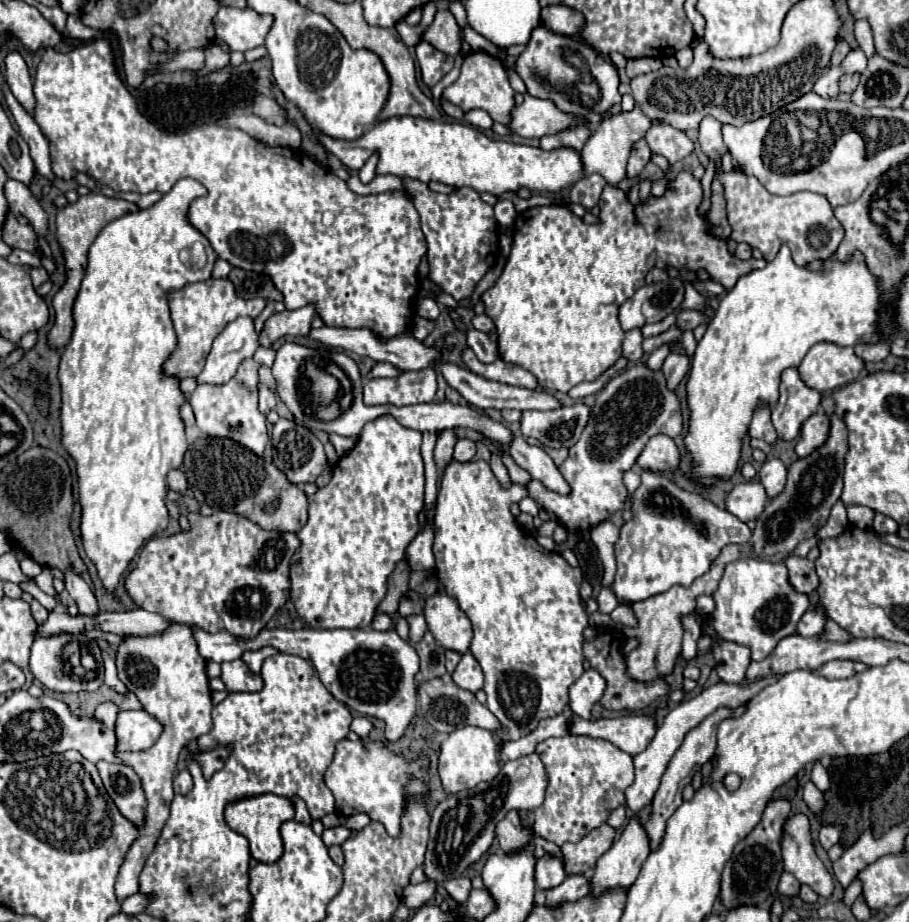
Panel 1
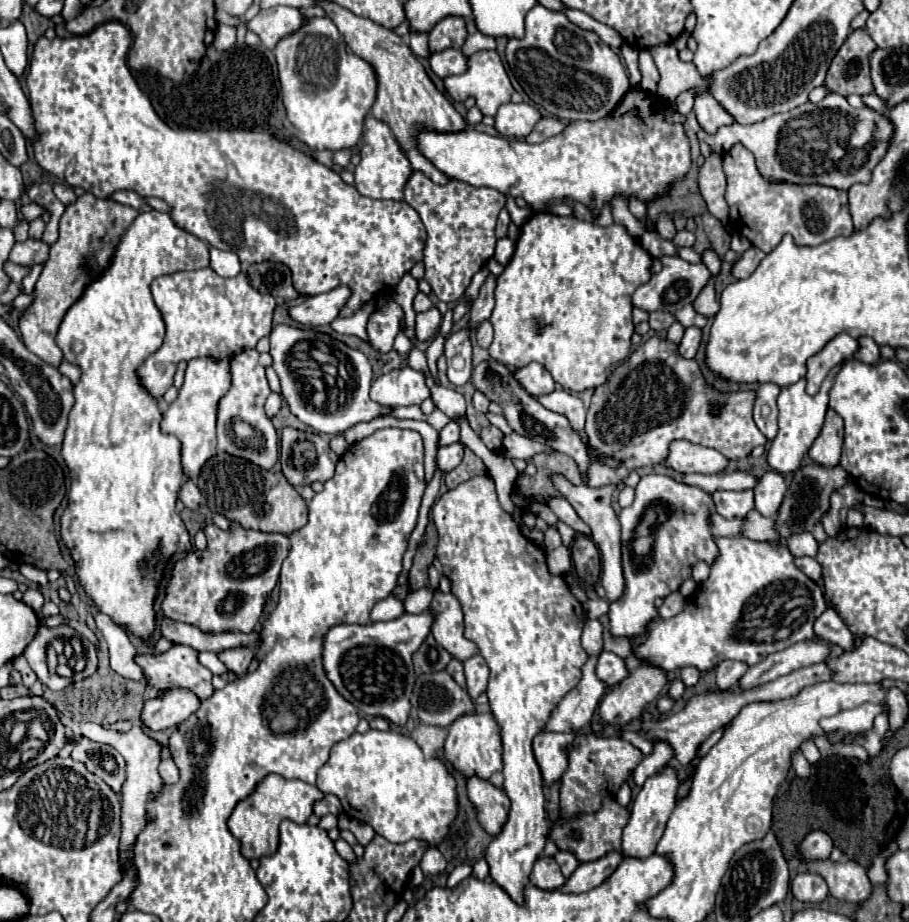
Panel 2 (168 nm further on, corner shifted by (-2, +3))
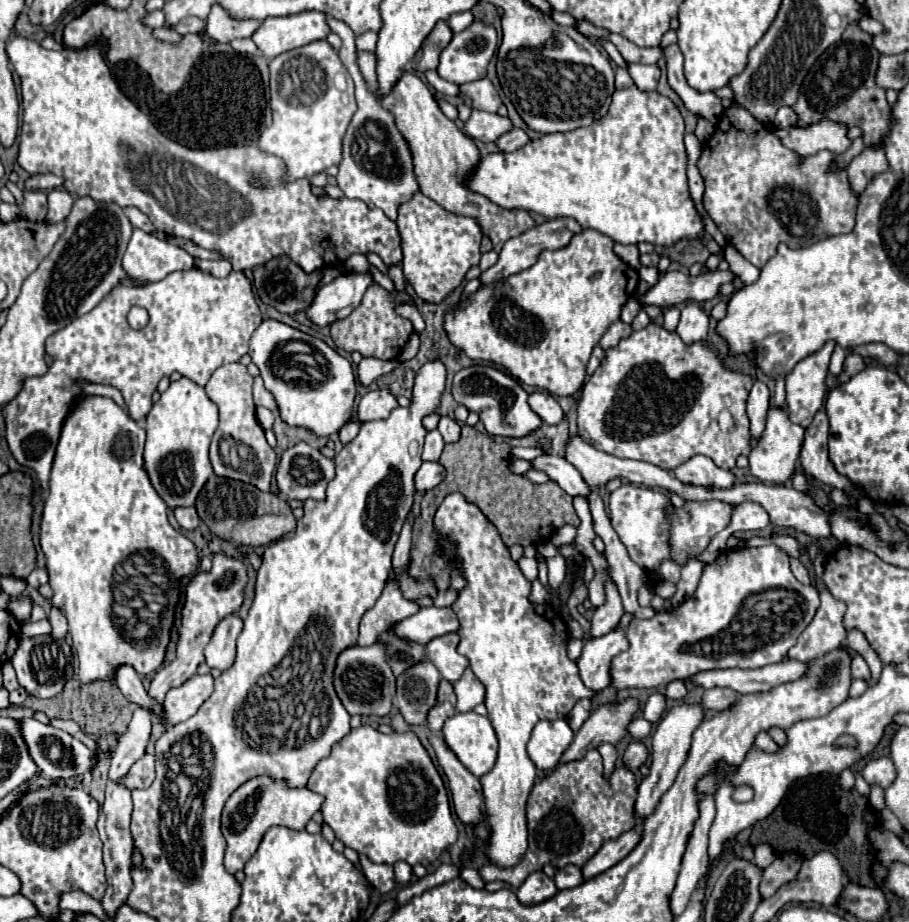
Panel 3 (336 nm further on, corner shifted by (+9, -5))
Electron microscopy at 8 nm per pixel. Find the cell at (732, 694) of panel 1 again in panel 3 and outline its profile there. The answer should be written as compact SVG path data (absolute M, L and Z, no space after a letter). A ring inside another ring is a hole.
M828 591L820 595L820 607L816 617L806 627L806 631L798 637L798 643L788 651L788 659L796 659L808 663L812 659L824 657L834 651L846 639L846 629L842 625L844 603L836 601Z

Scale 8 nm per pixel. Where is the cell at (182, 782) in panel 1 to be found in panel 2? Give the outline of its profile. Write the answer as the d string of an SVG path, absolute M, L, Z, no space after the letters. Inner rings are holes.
M171 757L161 759L161 763L159 763L159 775L161 775L163 783L169 783L169 785L179 779L179 771L177 771L177 767L175 767L175 763L173 763Z

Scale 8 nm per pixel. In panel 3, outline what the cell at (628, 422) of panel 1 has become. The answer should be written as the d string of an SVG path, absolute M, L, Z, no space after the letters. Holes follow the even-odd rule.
M650 323L606 351L606 359L582 387L578 401L578 435L594 449L614 457L646 461L672 471L692 455L706 455L722 469L734 469L738 455L748 455L750 433L746 399L752 389L748 375L732 373L720 365L704 343L684 345L676 333Z

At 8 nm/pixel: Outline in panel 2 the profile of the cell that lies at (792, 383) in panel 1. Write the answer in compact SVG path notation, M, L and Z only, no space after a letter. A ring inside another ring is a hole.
M845 361L838 364L829 377L825 379L825 383L821 385L821 391L811 397L805 393L805 381L799 379L797 383L789 385L785 391L779 393L777 397L777 409L779 409L779 433L777 437L773 439L769 451L767 451L767 465L777 471L777 473L793 473L801 467L801 461L803 461L803 455L809 451L809 447L813 445L813 441L817 439L821 427L823 427L823 419L825 419L825 413L827 413L827 401L829 401L829 389L833 385L833 379L835 379L835 373L839 371Z

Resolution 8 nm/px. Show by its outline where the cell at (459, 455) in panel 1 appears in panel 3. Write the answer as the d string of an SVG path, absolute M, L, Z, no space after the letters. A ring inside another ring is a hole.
M424 461L414 477L416 491L428 491L434 489L442 479L446 477L446 469L438 461Z

